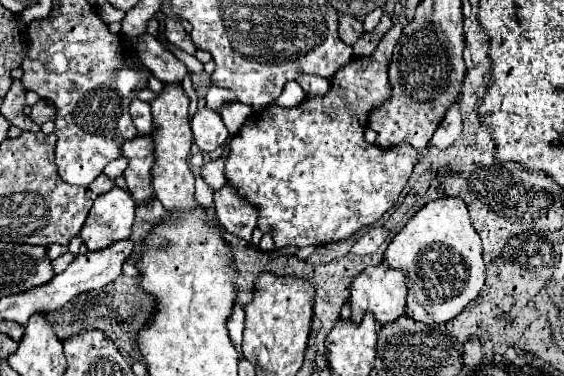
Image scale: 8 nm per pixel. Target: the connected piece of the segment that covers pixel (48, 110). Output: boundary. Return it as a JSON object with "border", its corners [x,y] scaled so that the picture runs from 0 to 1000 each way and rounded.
{"border":[[[69,263],[59,285],[55,285],[55,322],[62,322],[66,332],[76,332],[80,322],[94,322],[98,316],[98,285],[90,269],[83,263]]]}

